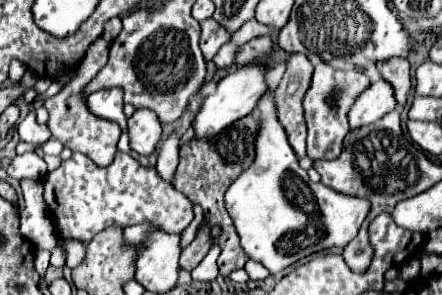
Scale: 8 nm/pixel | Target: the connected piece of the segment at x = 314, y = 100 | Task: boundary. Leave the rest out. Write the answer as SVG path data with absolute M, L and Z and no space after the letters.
M321 62L315 66L311 86L303 98L305 122L309 128L307 136L307 156L311 160L331 160L341 154L343 138L349 132L347 112L353 106L355 98L369 86L369 78L359 70L335 70L331 64Z

